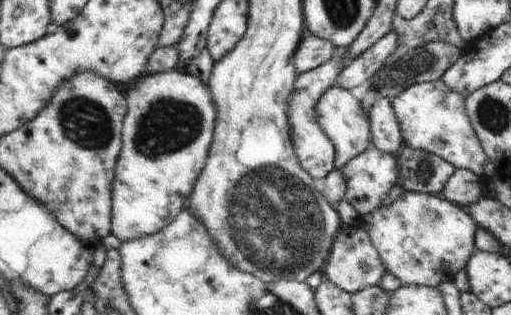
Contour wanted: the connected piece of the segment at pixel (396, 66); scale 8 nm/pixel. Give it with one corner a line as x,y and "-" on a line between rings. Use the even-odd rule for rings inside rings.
433,41
423,44
414,52
407,52
385,67
381,67
371,78
371,86
375,88
375,94
383,94
389,100
393,100
407,87
417,83
430,83
442,78
447,69
457,62
461,49
446,42

